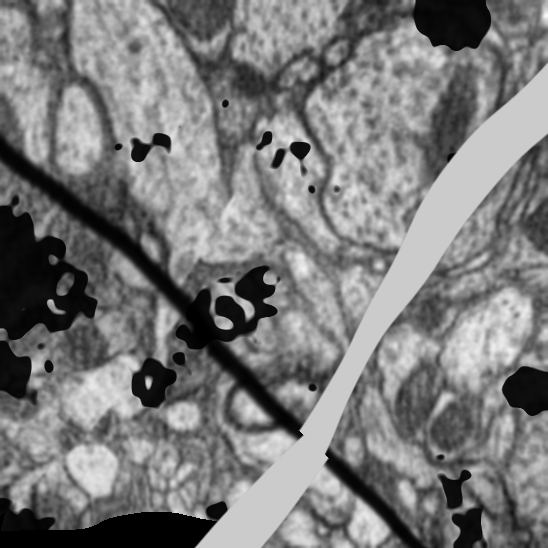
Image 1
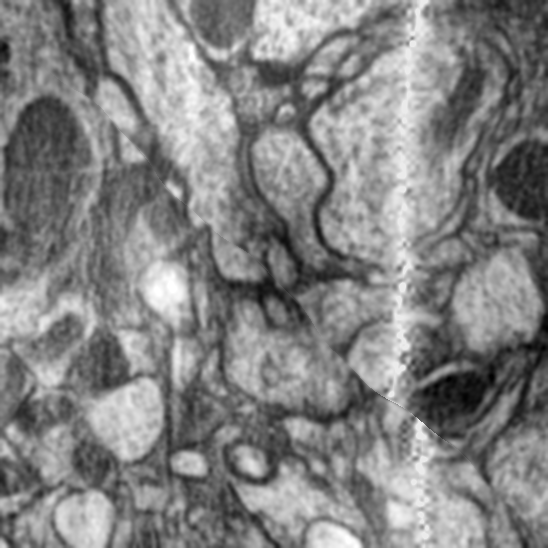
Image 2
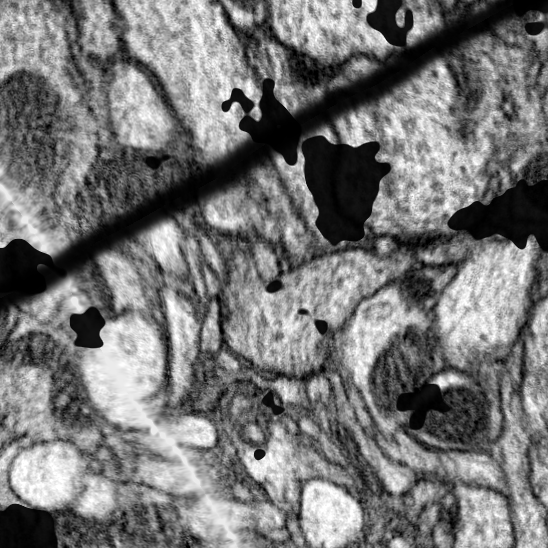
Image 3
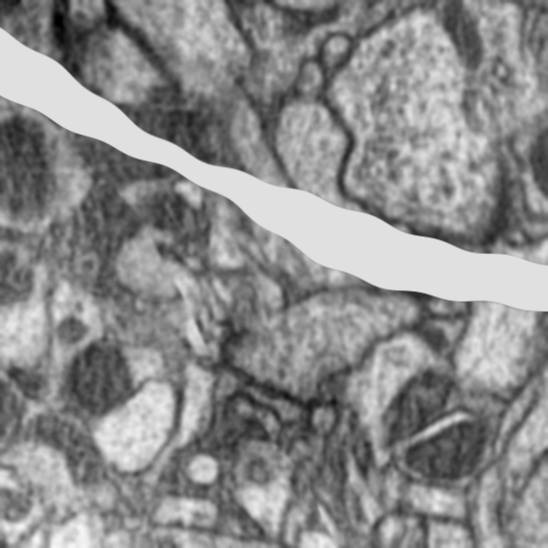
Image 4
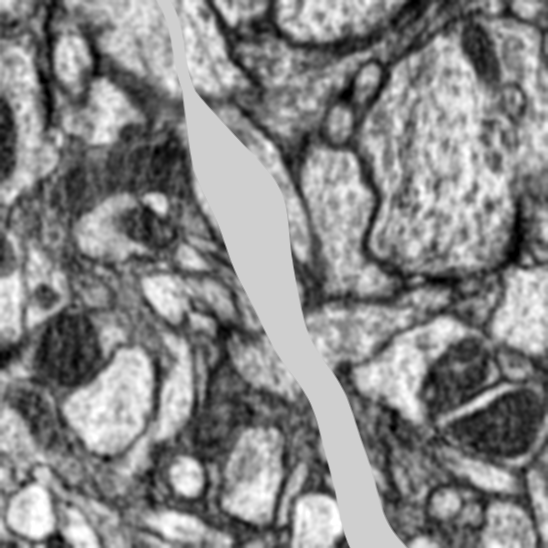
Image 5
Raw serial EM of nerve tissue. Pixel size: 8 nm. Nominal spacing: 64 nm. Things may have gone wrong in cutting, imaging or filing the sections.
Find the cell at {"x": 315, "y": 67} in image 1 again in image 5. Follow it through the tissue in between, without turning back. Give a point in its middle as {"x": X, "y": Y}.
{"x": 371, "y": 78}

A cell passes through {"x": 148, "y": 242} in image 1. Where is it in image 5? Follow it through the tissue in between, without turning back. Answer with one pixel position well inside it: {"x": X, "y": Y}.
{"x": 158, "y": 202}

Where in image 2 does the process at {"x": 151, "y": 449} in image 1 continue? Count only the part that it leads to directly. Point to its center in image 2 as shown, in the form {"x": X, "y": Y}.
{"x": 146, "y": 497}

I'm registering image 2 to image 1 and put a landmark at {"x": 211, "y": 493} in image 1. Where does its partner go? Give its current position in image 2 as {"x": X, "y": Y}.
{"x": 227, "y": 537}

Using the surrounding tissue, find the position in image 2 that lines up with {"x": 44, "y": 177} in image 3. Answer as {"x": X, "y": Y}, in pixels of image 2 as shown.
{"x": 56, "y": 216}

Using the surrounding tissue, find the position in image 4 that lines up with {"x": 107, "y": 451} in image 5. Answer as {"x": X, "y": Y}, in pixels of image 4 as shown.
{"x": 137, "y": 466}

